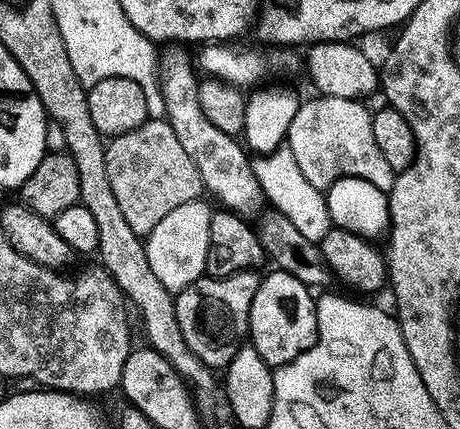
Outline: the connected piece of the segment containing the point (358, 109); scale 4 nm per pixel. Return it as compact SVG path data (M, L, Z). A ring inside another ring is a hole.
M316 95L316 100L307 100L298 105L296 116L288 126L285 144L291 148L293 157L300 166L301 174L320 190L330 188L333 182L337 182L343 176L362 176L364 180L373 182L383 192L390 193L395 185L396 172L381 158L381 150L377 150L377 142L373 142L372 109L367 109L362 99L349 97L335 97Z

